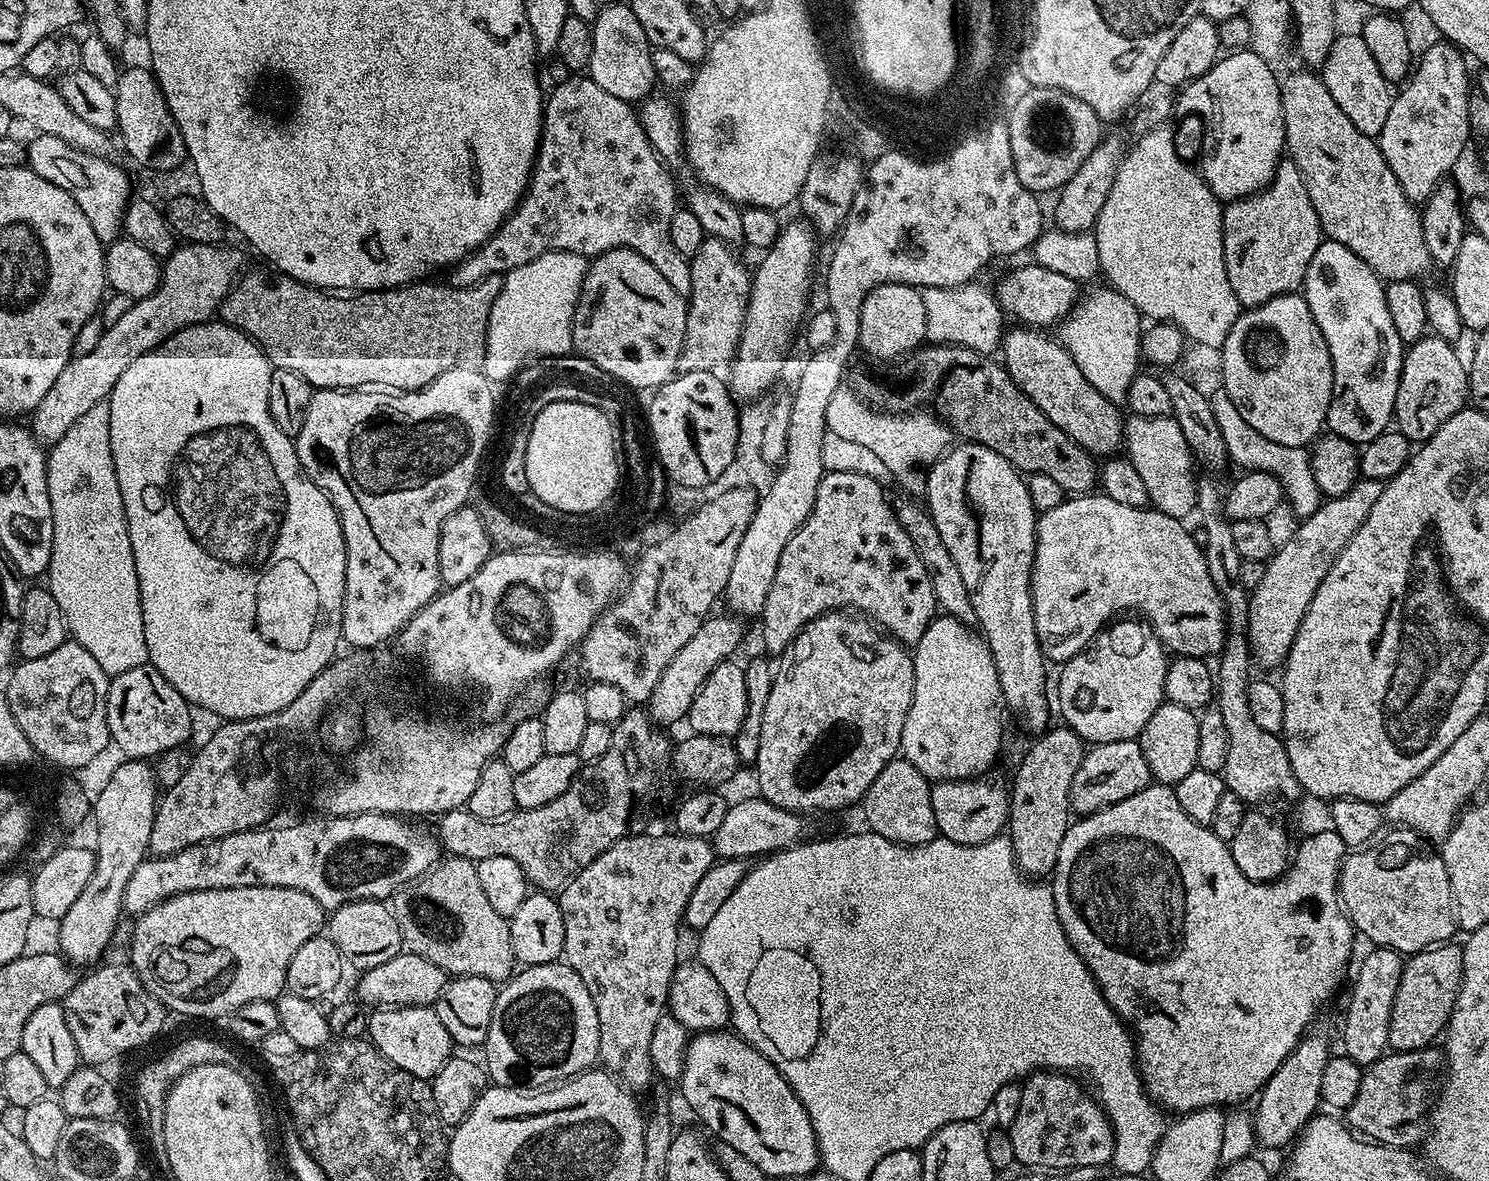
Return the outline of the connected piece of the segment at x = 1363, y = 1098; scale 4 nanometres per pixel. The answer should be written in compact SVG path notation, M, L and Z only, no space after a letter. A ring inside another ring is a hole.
M1435 1047L1421 1052L1389 1051L1365 1071L1362 1086L1358 1086L1358 1098L1346 1109L1349 1128L1363 1134L1377 1144L1387 1144L1397 1150L1412 1146L1422 1136L1420 1115L1425 1115L1424 1095L1428 1092L1428 1071L1436 1064Z

